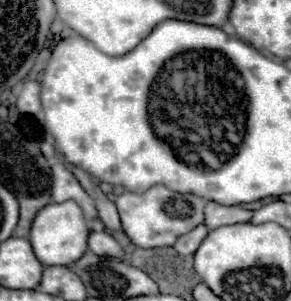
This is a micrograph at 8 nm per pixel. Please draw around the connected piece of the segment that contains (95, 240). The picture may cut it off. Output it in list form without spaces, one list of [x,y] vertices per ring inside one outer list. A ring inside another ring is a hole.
[[[92,231],[90,237],[88,237],[88,249],[92,253],[100,255],[100,257],[112,257],[112,259],[120,259],[122,257],[122,249],[120,249],[118,241],[106,231],[102,231],[102,233]]]

